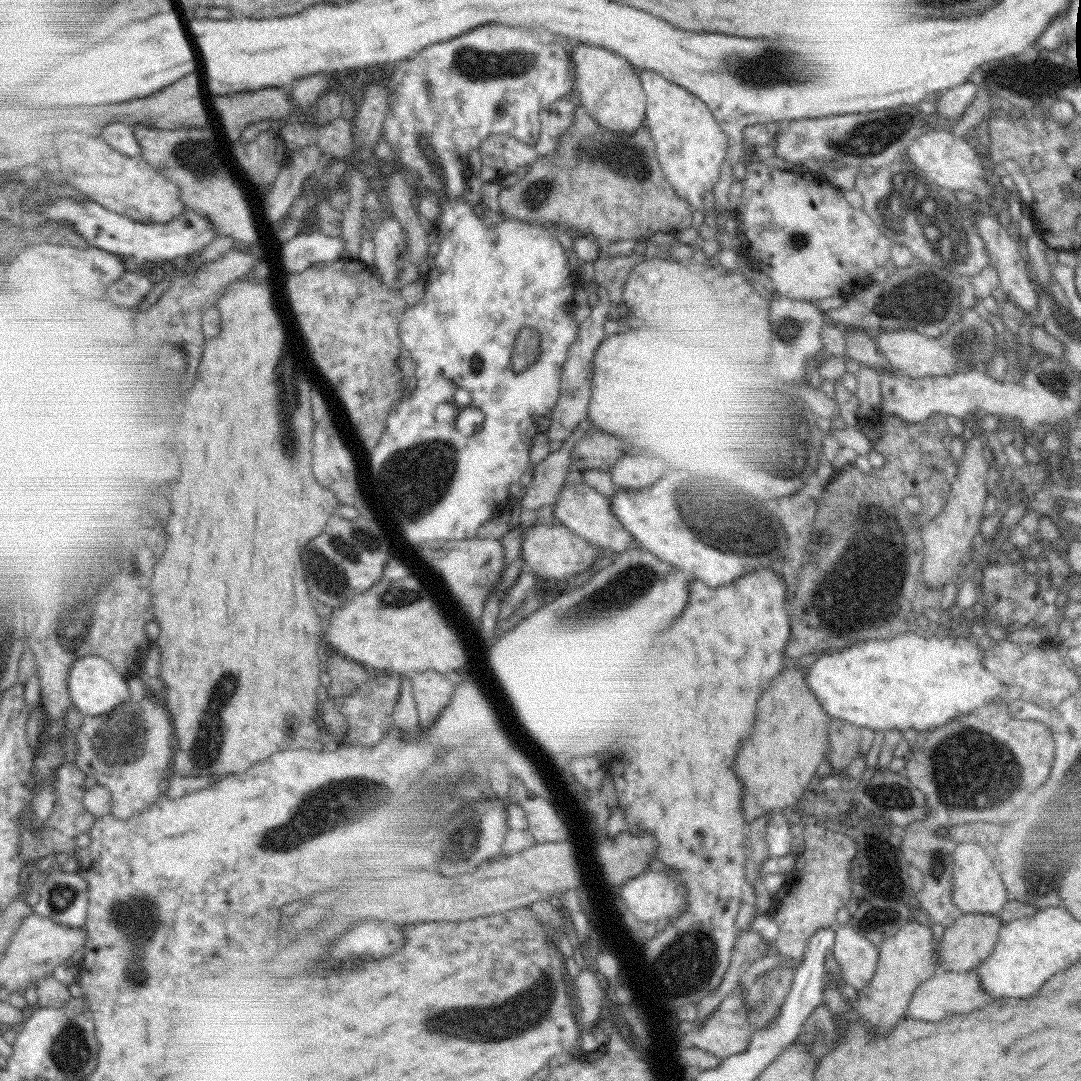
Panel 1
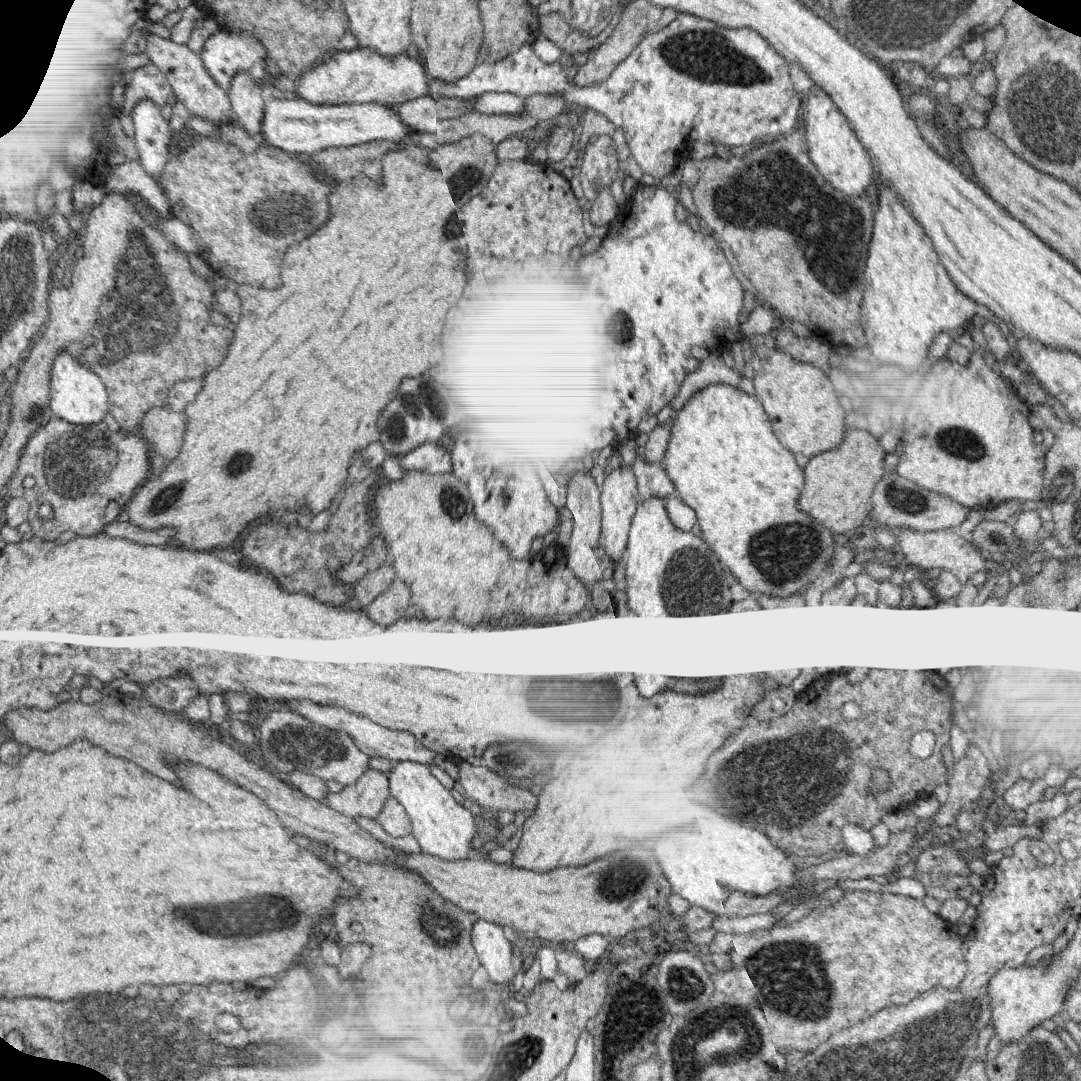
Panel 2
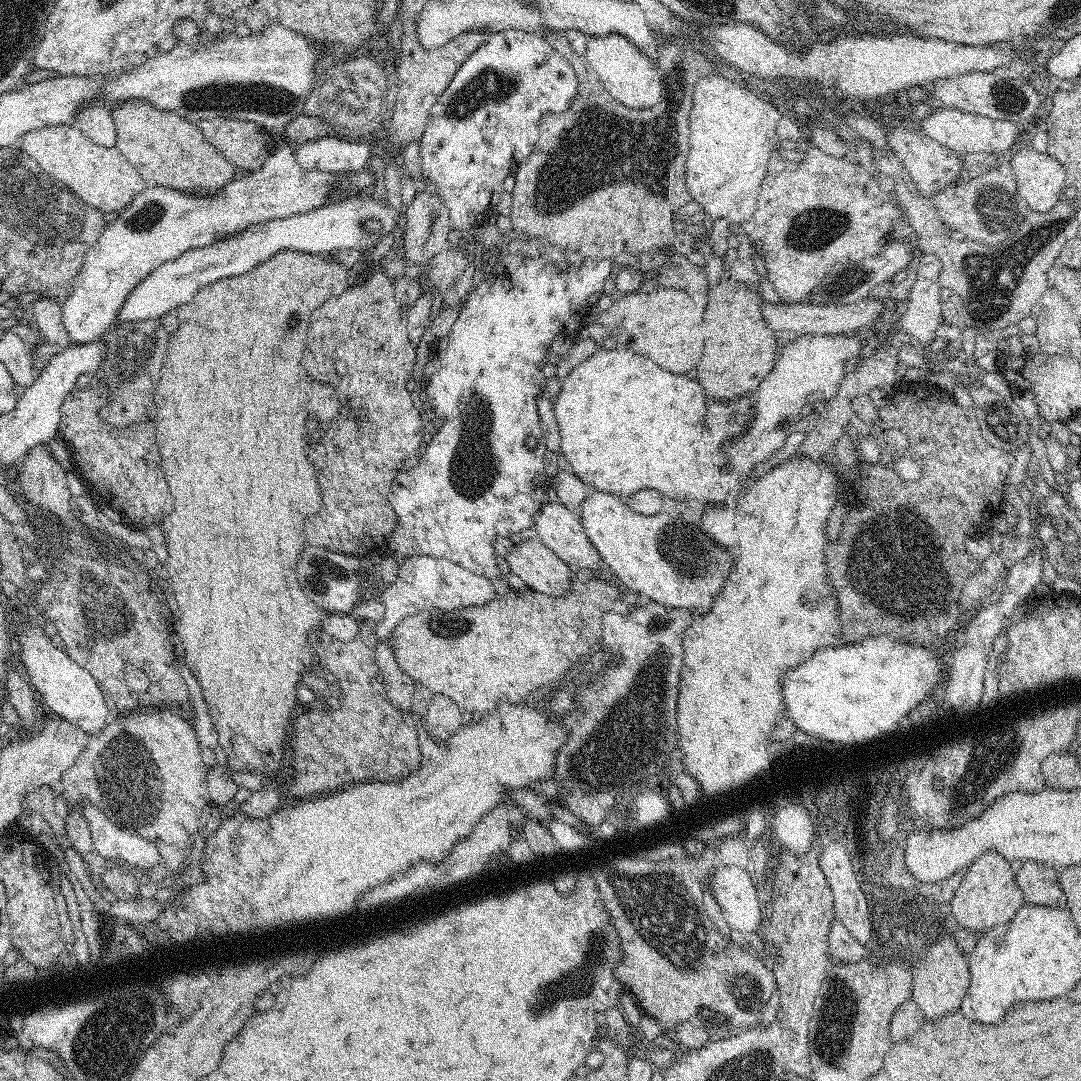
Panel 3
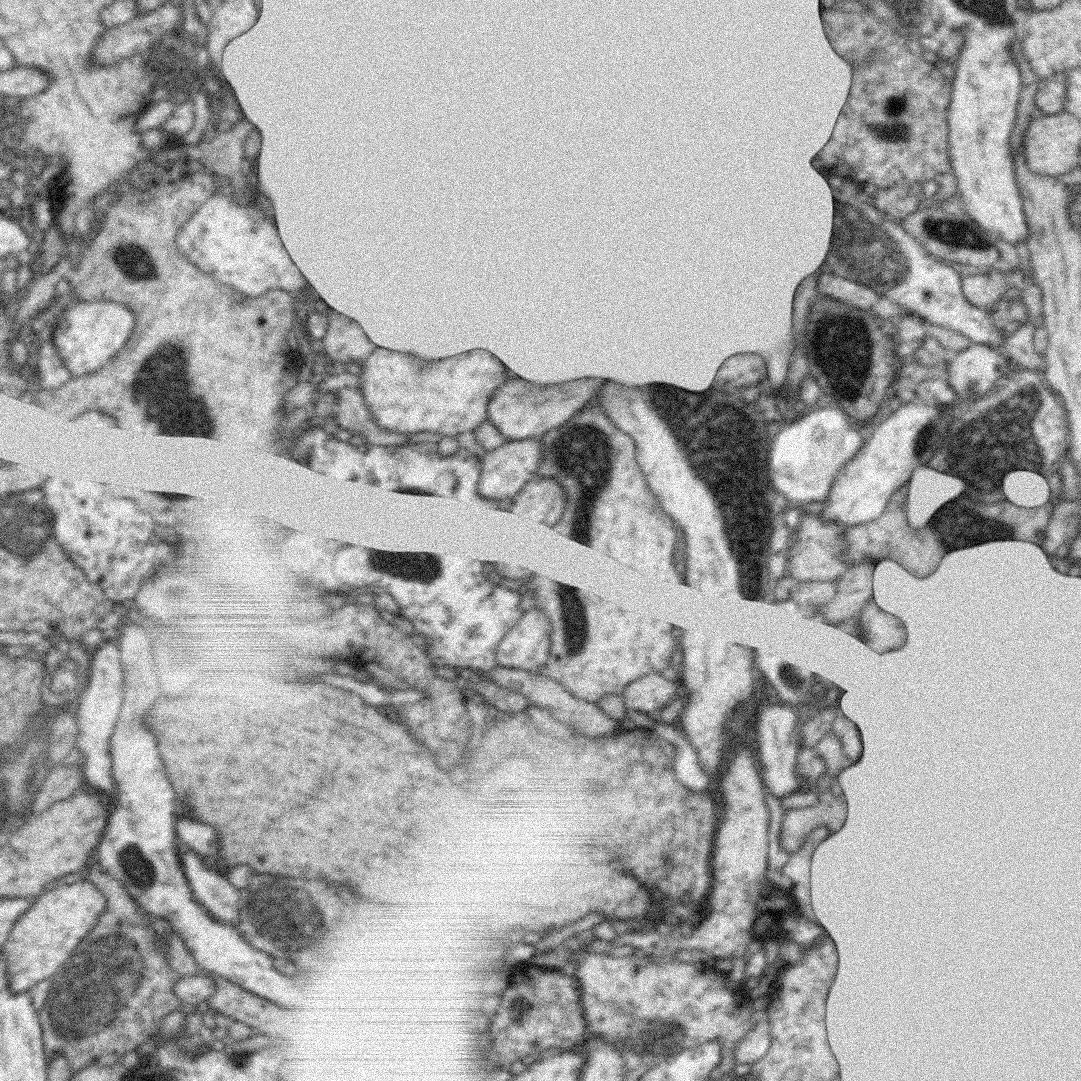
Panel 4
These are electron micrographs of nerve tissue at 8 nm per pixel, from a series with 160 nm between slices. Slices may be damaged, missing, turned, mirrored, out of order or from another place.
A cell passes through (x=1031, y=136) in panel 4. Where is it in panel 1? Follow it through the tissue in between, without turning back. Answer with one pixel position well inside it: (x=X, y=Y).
(x=978, y=889)

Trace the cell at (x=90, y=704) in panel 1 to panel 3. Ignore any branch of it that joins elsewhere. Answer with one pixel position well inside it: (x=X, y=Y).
(x=67, y=690)

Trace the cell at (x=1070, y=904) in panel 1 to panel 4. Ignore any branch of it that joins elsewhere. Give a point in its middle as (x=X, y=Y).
(x=1056, y=40)

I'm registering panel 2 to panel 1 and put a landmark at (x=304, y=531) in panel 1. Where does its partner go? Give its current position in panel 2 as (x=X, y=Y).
(x=391, y=370)

